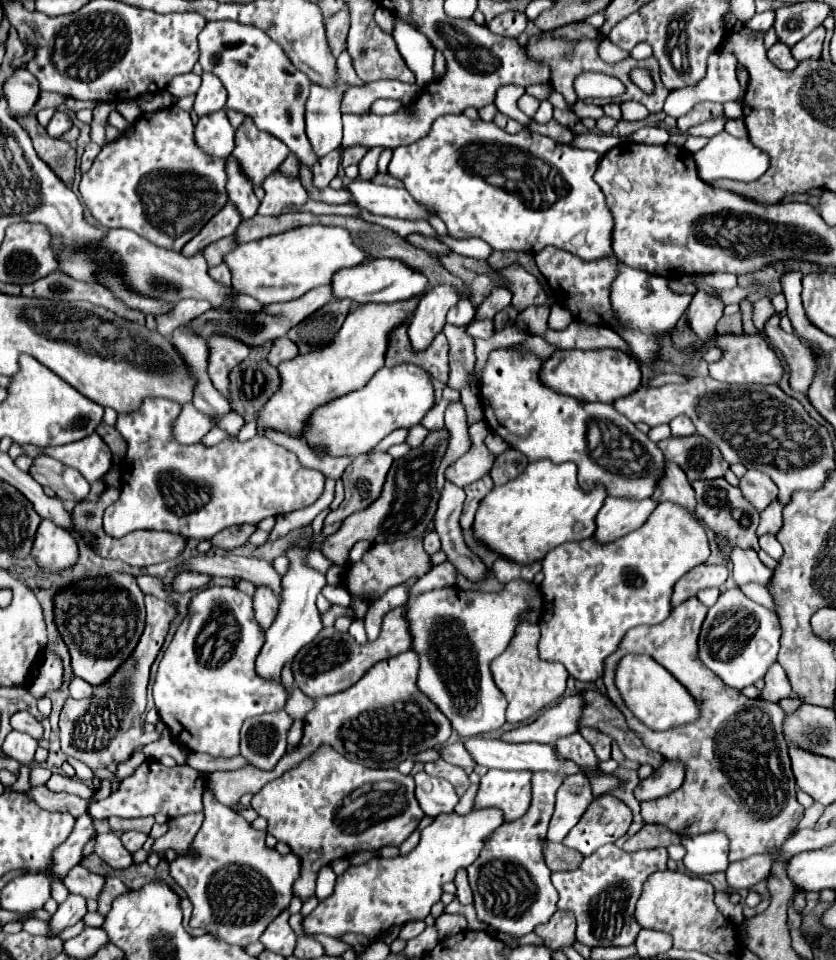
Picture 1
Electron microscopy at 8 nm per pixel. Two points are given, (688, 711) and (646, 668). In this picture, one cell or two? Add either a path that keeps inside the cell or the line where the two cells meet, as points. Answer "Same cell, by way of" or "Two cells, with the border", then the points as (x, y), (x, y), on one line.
Same cell, by way of (670, 688)

